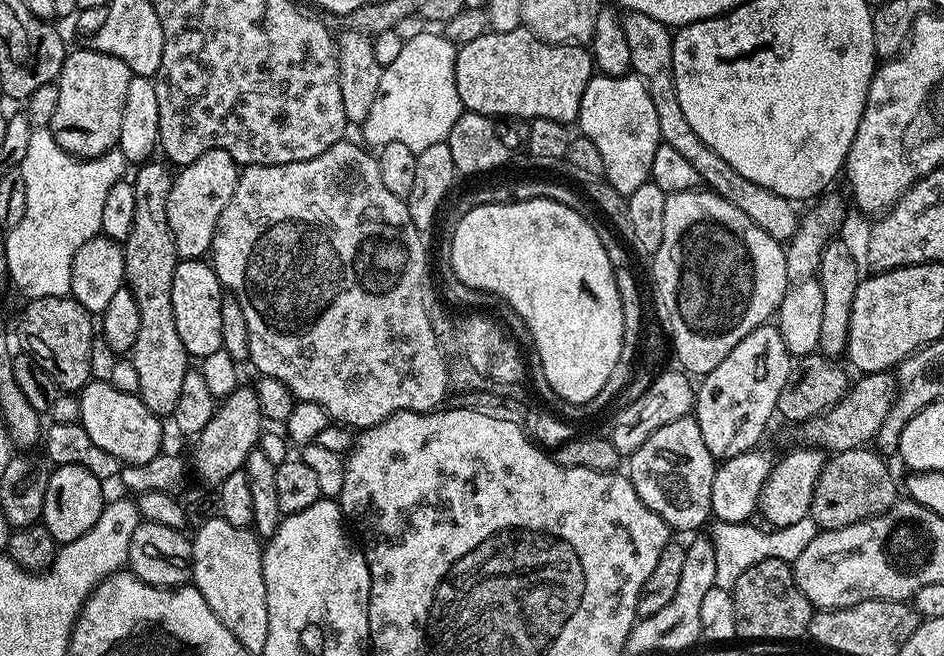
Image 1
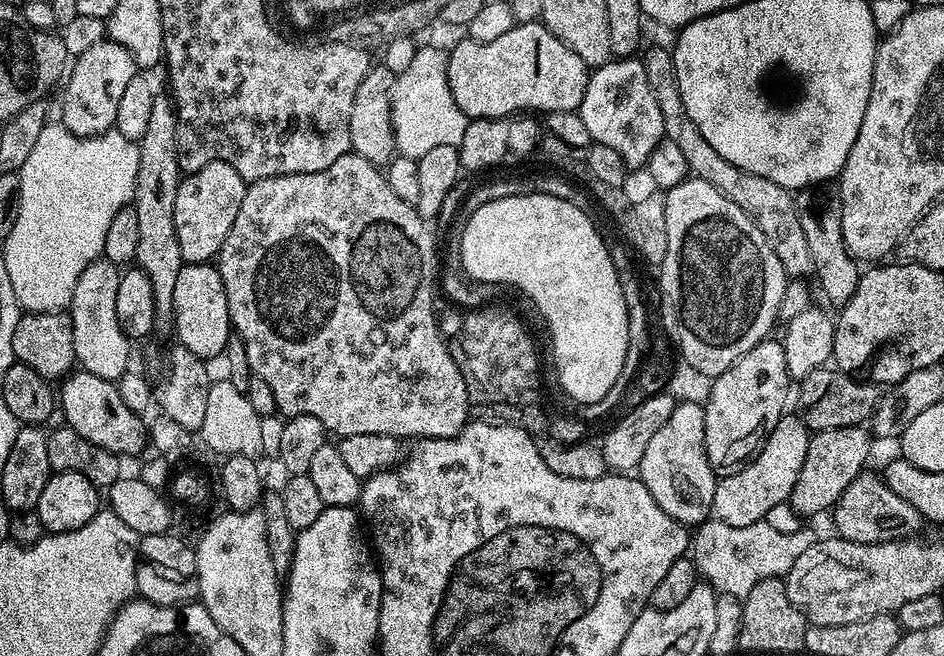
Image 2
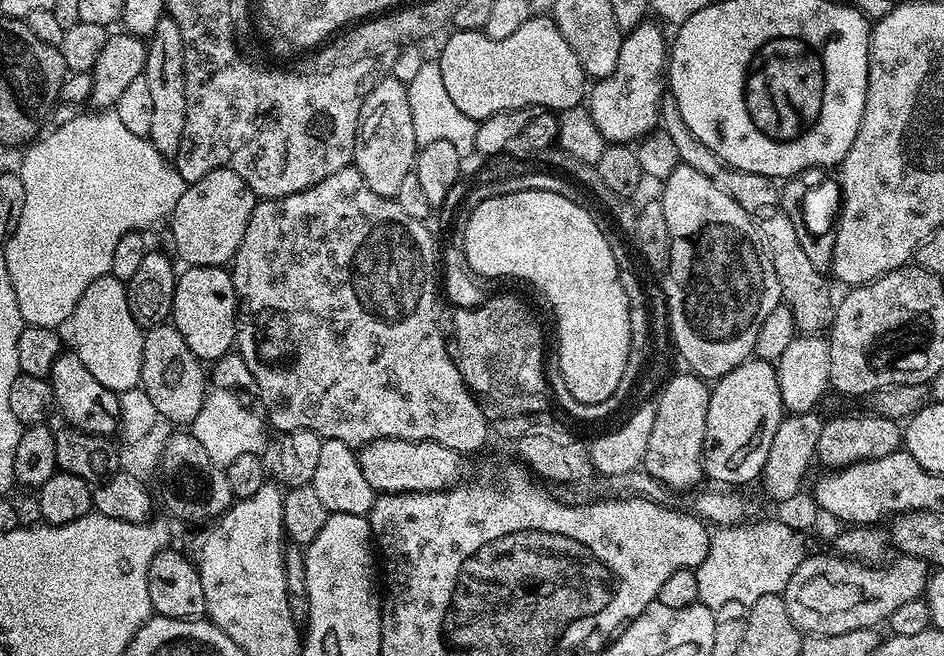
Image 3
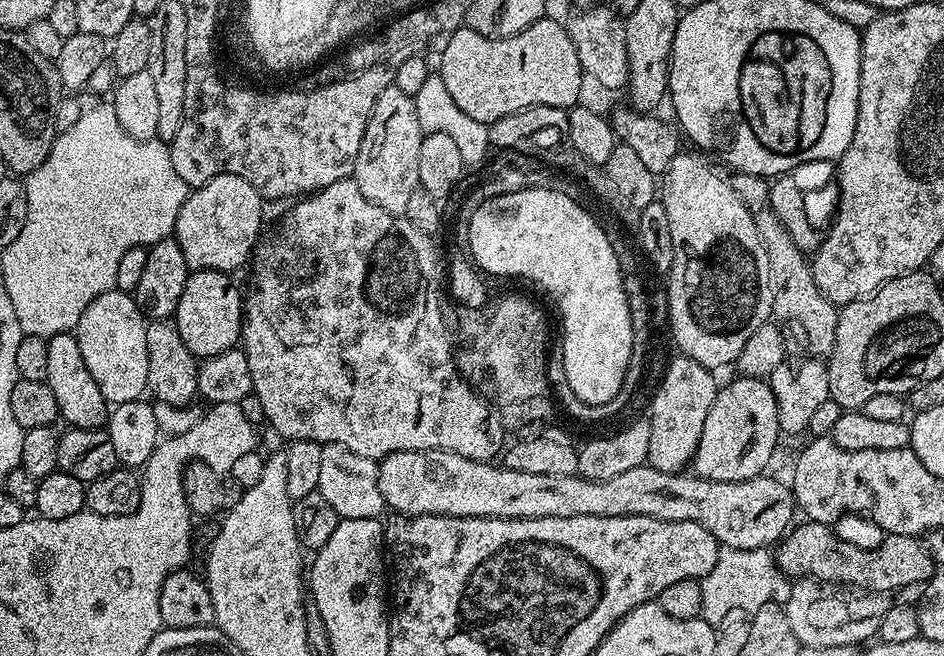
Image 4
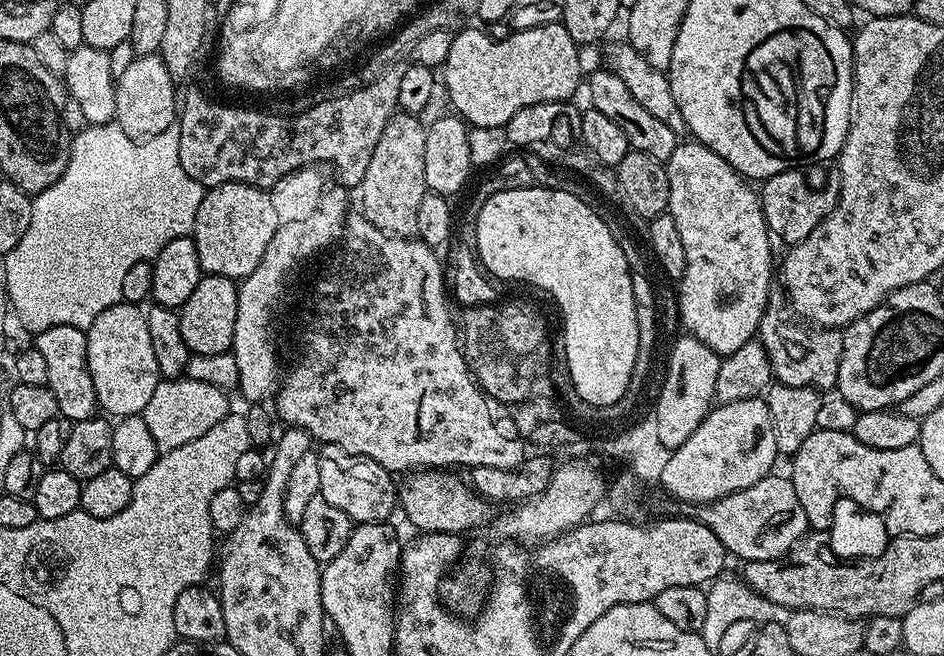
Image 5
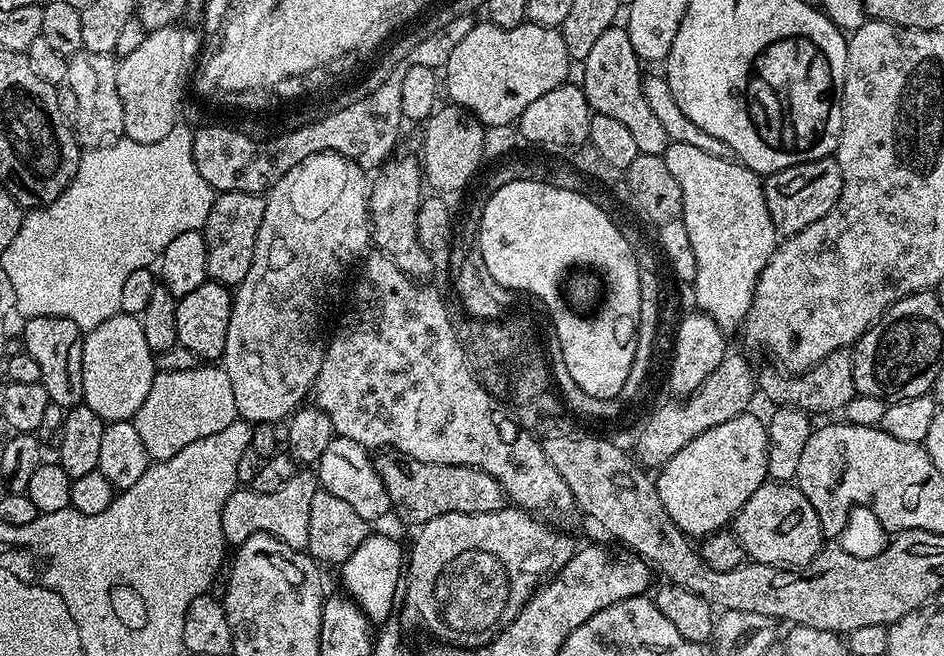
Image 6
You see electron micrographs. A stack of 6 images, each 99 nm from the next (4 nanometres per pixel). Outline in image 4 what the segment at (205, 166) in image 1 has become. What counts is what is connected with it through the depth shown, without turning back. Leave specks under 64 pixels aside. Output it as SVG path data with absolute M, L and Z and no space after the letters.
M218 174L210 178L201 188L193 188L184 199L182 210L178 210L174 239L178 246L182 246L182 254L186 254L189 269L205 272L235 273L235 268L240 268L249 263L256 245L261 239L260 223L264 220L264 208L260 192L246 178L238 178L234 174Z

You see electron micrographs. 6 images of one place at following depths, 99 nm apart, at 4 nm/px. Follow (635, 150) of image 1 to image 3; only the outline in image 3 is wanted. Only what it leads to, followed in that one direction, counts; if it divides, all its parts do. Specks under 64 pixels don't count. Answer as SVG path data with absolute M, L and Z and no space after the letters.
M645 22L627 33L620 41L618 66L614 74L591 85L586 107L594 118L594 126L602 130L605 141L631 145L643 140L659 125L660 102L666 95L666 65L670 44L667 39L664 41L664 32L659 28L661 25L656 24Z

